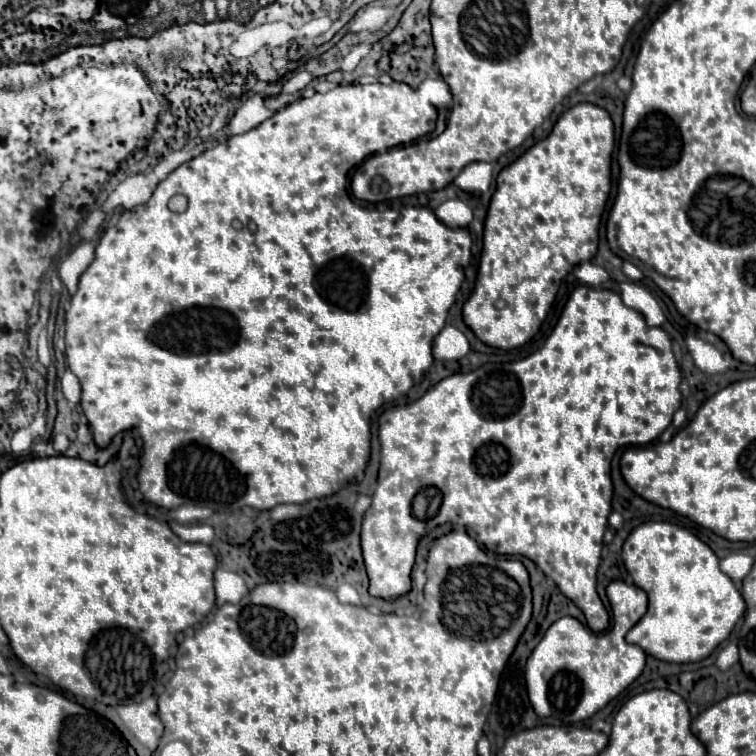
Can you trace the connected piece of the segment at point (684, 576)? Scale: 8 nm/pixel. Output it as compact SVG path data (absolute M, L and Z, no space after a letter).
M665 521L639 525L623 545L623 563L649 597L647 613L625 639L655 659L669 663L707 659L745 613L745 601L731 577L719 569L719 557L679 525Z

